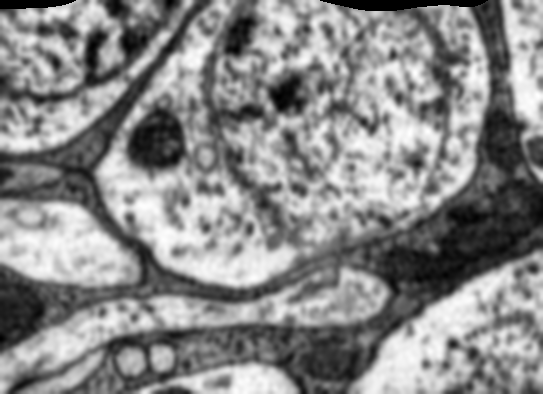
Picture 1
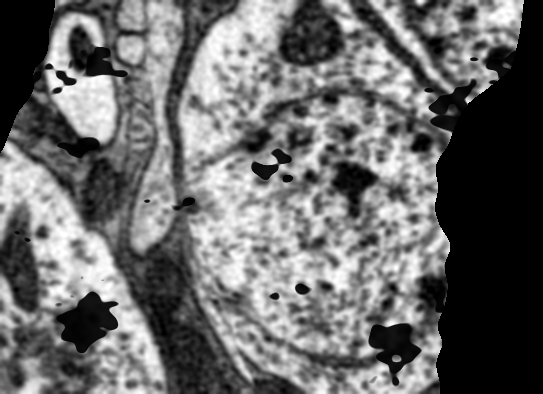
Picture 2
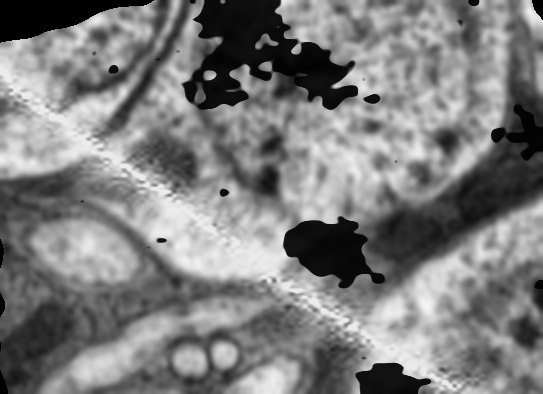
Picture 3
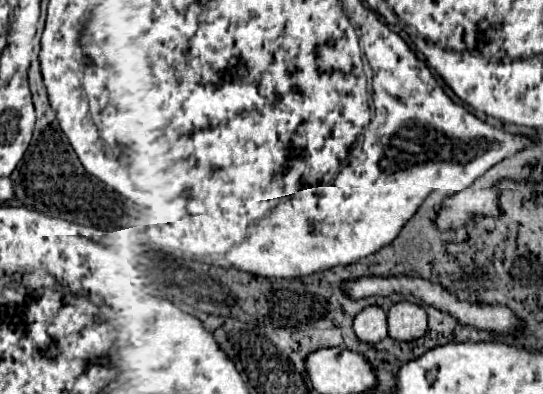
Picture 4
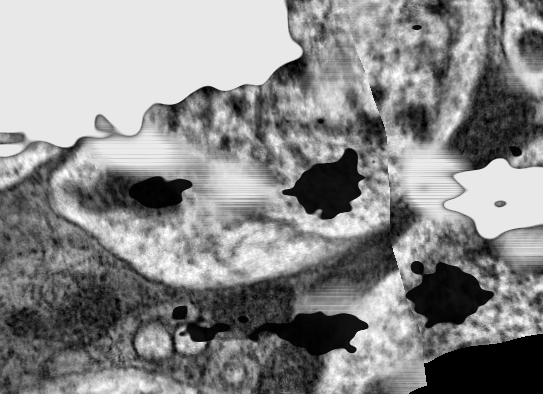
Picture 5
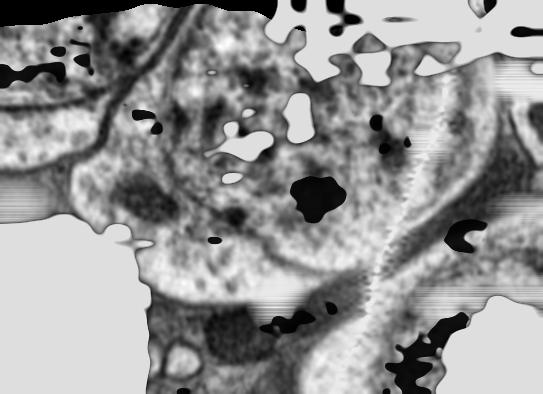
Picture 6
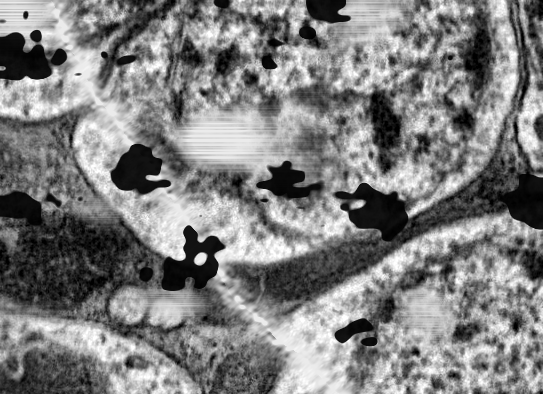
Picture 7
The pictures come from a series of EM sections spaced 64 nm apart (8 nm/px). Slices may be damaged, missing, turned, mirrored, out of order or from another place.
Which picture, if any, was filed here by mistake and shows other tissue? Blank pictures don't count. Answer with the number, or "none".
none

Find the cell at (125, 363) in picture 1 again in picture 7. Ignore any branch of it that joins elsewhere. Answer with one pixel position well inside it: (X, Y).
(129, 305)

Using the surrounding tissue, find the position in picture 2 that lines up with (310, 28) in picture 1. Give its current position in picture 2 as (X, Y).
(409, 199)

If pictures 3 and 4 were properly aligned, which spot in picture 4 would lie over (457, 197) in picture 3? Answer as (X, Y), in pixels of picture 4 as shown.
(125, 208)

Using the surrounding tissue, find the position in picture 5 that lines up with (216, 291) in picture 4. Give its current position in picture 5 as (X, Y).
(344, 271)

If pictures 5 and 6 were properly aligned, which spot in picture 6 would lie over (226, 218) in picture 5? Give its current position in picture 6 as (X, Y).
(217, 224)

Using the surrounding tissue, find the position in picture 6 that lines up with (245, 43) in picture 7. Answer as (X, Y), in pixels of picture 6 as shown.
(233, 98)

